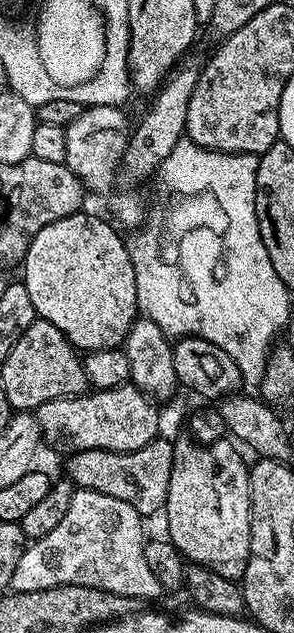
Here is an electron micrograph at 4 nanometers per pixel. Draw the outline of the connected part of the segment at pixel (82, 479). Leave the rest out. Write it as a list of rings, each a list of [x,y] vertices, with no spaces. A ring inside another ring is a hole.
[[[157,439],[138,451],[119,453],[118,451],[78,451],[67,458],[67,480],[76,489],[102,491],[102,495],[111,495],[114,499],[122,499],[122,503],[130,503],[142,515],[159,514],[168,502],[170,491],[170,471],[174,463],[173,442]]]

